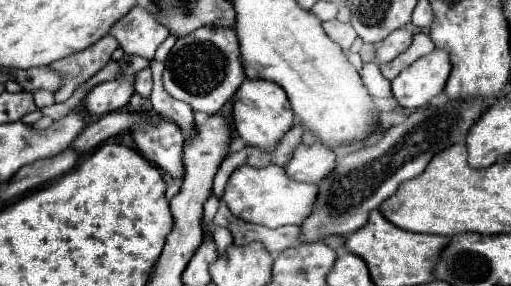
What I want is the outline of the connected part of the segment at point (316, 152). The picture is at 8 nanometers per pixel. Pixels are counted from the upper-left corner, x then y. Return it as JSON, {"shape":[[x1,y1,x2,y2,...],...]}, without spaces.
{"shape":[[300,144,286,164,286,172,290,178,308,184,320,184,336,166,336,154,322,144,304,146]]}

